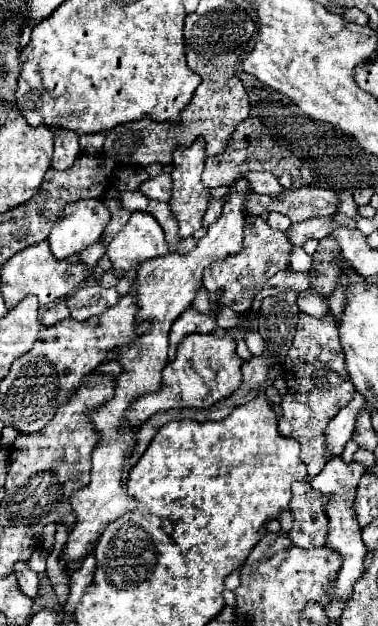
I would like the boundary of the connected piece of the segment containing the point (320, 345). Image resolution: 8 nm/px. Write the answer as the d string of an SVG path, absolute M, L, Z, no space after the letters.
M307 313L299 315L297 333L285 359L285 381L287 395L281 403L283 415L279 417L279 431L299 441L301 459L309 469L309 477L313 479L329 457L325 451L325 429L331 417L335 417L335 413L339 413L339 409L343 409L343 405L347 405L355 393L355 387L347 377L345 357L339 345L339 333L333 313L327 313L321 319Z

